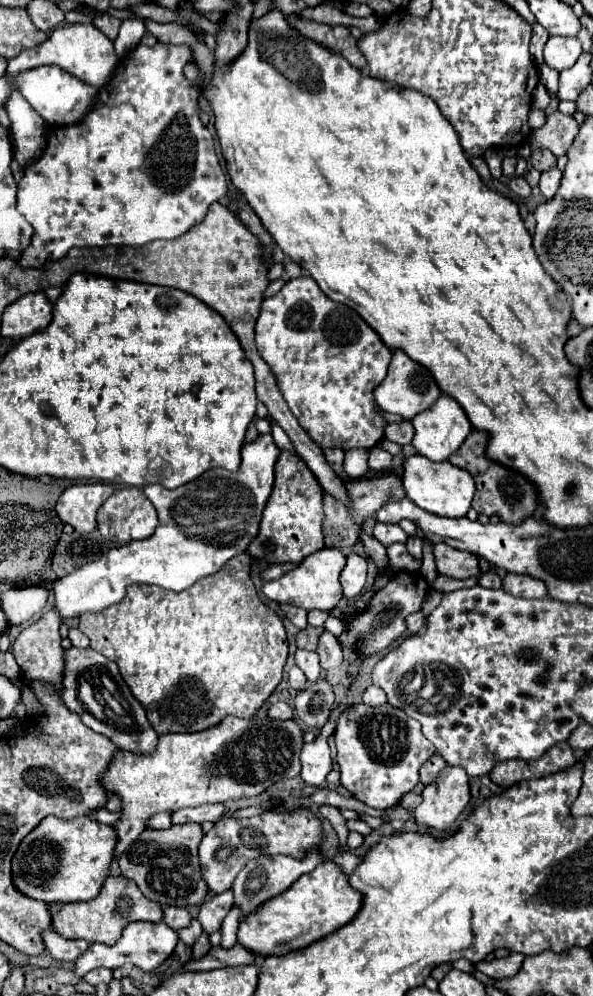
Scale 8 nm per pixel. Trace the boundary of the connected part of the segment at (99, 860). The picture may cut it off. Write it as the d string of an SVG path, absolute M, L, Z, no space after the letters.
M51 815L21 841L13 855L13 885L17 885L23 895L29 895L29 899L47 905L91 901L109 875L115 843L115 829L91 817L57 819Z

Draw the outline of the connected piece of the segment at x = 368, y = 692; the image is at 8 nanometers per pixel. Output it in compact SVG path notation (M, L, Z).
M369 685L365 689L365 693L363 693L363 701L367 705L383 705L383 703L387 703L387 697L385 697L385 691L383 689L379 689L375 685Z

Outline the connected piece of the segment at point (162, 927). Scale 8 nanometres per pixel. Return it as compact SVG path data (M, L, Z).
M135 921L135 923L129 923L125 927L121 939L113 947L93 943L85 953L81 953L77 957L77 961L75 961L75 975L83 977L85 973L89 973L93 969L101 969L101 967L115 969L115 967L121 967L121 965L127 965L127 963L131 963L131 965L135 965L135 967L139 967L143 971L153 971L173 953L177 941L179 941L177 933L169 925L165 925L163 921L159 921L159 923Z

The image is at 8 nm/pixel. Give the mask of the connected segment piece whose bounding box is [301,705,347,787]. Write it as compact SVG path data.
M347 705L337 707L330 715L327 723L321 729L321 735L315 739L315 743L305 743L303 751L301 751L301 779L307 785L313 787L321 787L327 779L327 775L333 769L333 759L331 759L331 751L329 751L328 738L335 731L335 723L341 711L345 711Z

